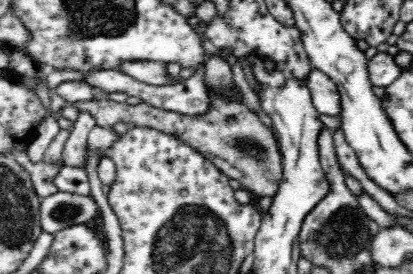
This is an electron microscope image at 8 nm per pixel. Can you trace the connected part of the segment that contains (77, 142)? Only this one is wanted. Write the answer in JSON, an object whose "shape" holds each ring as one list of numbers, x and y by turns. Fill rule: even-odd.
{"shape":[[89,115,77,119,72,136,65,143,61,153,64,166,84,168,84,157,88,149,87,139,89,131,96,125,96,121]]}

